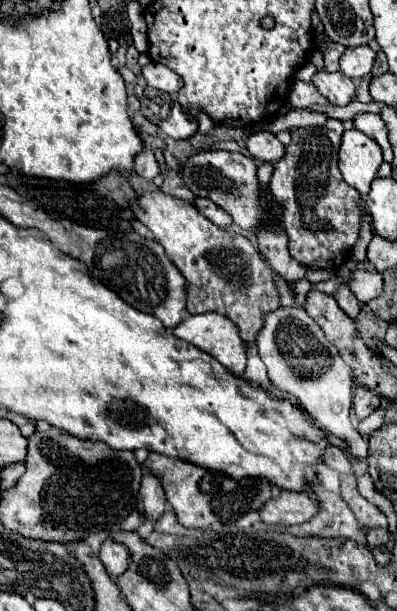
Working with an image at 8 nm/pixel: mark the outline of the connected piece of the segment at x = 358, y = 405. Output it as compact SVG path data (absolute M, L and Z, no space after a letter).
M359 387L353 397L353 409L359 419L365 419L379 407L379 397L369 387Z

